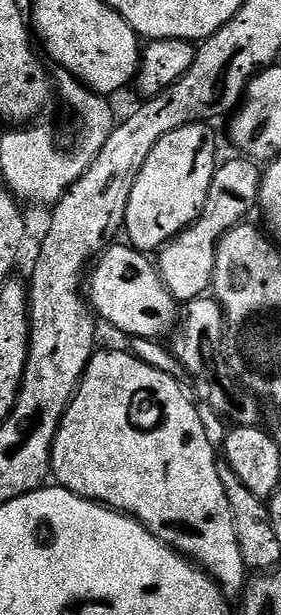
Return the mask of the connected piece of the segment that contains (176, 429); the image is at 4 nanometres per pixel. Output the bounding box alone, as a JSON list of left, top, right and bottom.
[52,349,247,599]

